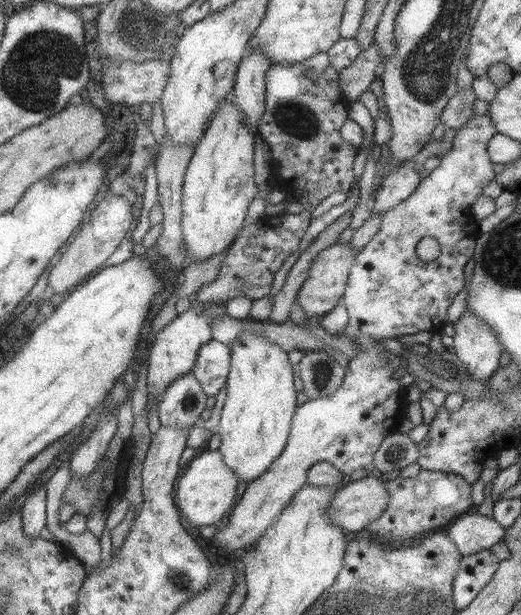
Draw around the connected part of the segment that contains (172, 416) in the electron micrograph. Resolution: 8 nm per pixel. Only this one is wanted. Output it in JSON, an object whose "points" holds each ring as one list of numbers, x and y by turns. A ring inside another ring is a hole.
{"points":[[191,372,179,375,172,383,168,383,168,388,164,390,162,401,157,404,159,423,161,426,171,426,172,428,184,428,200,422,199,416,205,409,206,394,201,390,194,375]]}

